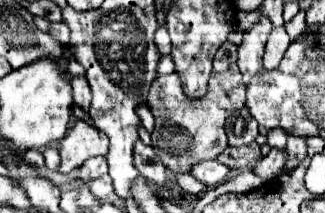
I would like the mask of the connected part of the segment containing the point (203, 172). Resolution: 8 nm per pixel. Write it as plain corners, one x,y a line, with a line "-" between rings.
202,161
196,167
192,167
192,173
198,181
202,181
206,187
212,187
216,183
222,183
228,177
230,169
218,161

